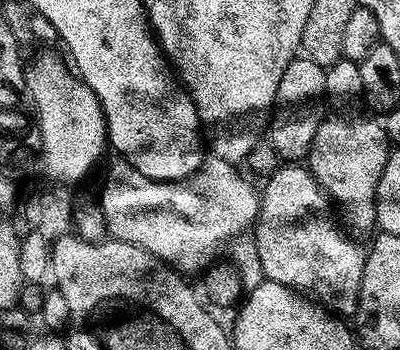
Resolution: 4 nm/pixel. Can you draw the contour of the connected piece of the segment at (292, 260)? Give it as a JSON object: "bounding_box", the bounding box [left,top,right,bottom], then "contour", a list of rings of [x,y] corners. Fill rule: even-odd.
{"bounding_box":[253,163,367,318],"contour":[[[283,163],[280,166],[264,183],[263,189],[261,185],[259,215],[253,226],[253,255],[261,263],[263,276],[314,299],[340,318],[354,318],[359,310],[367,249],[359,246],[350,232],[339,230],[333,202],[306,164]]]}

